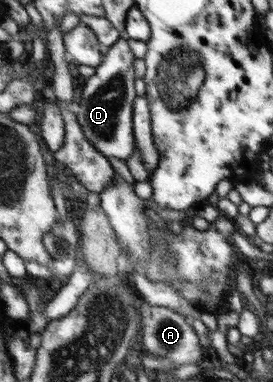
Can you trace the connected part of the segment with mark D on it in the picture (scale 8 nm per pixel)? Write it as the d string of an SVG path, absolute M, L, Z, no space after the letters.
M120 36L119 40L102 56L94 74L84 80L77 103L76 122L86 141L102 156L126 161L132 155L134 138L132 138L131 106L134 94L134 55L128 47L127 40Z

